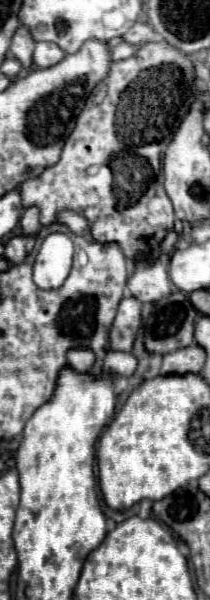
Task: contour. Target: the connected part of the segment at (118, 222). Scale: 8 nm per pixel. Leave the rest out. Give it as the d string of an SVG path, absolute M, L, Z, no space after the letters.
M145 43L139 53L131 55L129 59L115 61L109 75L97 83L89 95L81 115L77 117L73 133L65 141L59 163L21 185L23 207L37 207L41 211L41 225L55 223L61 211L83 215L89 221L91 241L103 245L117 243L123 247L125 257L133 261L141 259L139 251L151 251L155 245L161 245L175 223L173 205L163 189L161 153L167 149L177 131L177 123L181 123L185 111L189 109L193 89L193 63L167 43Z

